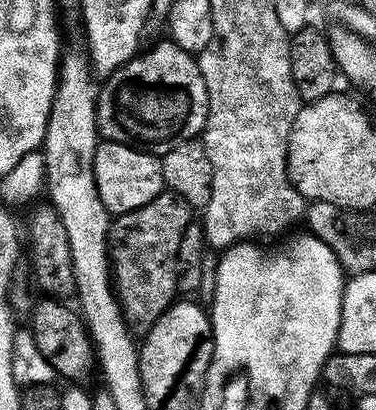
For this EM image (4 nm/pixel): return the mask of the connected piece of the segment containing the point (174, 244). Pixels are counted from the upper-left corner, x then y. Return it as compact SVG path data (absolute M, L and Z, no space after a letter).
M170 192L161 193L149 200L149 204L141 204L141 208L133 208L133 212L120 214L112 221L111 230L107 234L107 252L111 259L113 289L119 300L119 309L127 321L127 329L132 335L146 334L147 329L170 308L176 297L179 290L181 236L192 221L193 208L181 196Z

